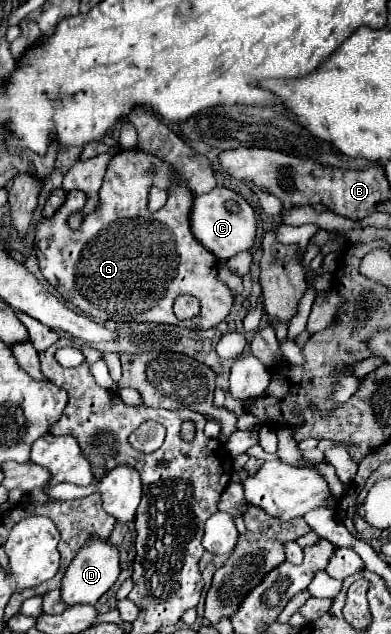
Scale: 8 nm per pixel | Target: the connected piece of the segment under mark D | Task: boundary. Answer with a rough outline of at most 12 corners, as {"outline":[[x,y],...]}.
{"outline":[[90,537],[62,577],[62,601],[96,603],[120,575],[110,539]]}

